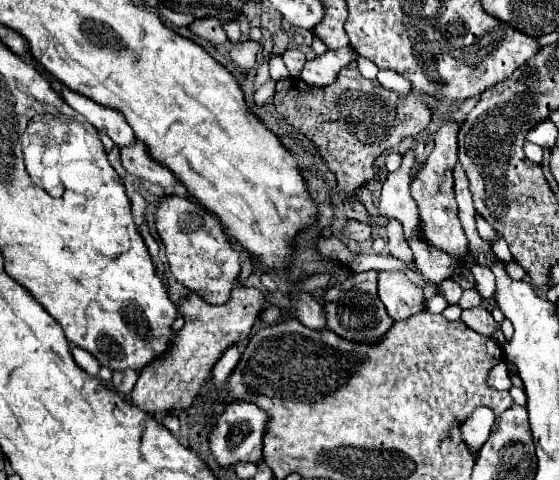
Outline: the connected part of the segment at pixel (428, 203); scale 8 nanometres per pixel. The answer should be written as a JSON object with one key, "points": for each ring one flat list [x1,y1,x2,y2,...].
{"points":[[446,123,438,129,438,133,434,137,436,145,410,187,412,199,416,201,416,205,420,209,420,239,424,239,426,243,434,245,436,249,452,255,454,259,460,259,464,253,468,253,468,239,466,239,464,229,458,219,458,207,454,201,454,181,452,181,452,169,458,163,458,159,456,159,458,129,460,129,458,123,452,123,452,125]]}

